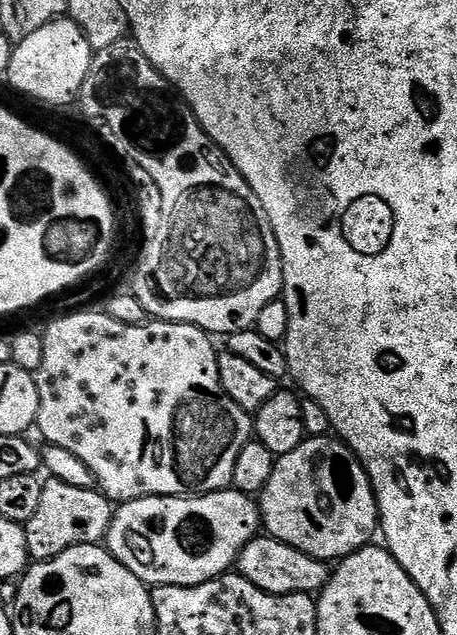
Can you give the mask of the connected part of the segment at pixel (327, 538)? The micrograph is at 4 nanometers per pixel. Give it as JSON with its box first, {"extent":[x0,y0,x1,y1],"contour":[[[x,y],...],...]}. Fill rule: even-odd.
{"extent":[257,434,379,562],"contour":[[[331,434],[312,436],[303,440],[293,454],[278,457],[269,482],[258,493],[257,503],[266,535],[324,562],[338,562],[350,552],[368,547],[379,522],[379,507],[367,471],[363,469],[363,461],[357,459],[342,440]]]}

